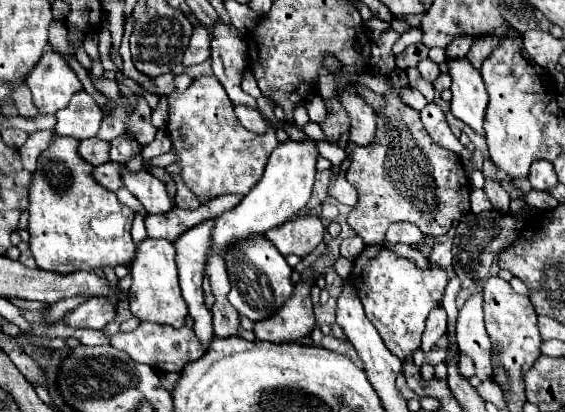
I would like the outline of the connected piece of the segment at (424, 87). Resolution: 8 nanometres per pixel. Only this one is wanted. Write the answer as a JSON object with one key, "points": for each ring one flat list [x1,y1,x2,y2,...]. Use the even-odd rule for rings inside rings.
{"points":[[412,67,406,70,409,85,417,89,428,102,434,100,435,89,432,83,427,82,419,73,417,67]]}

